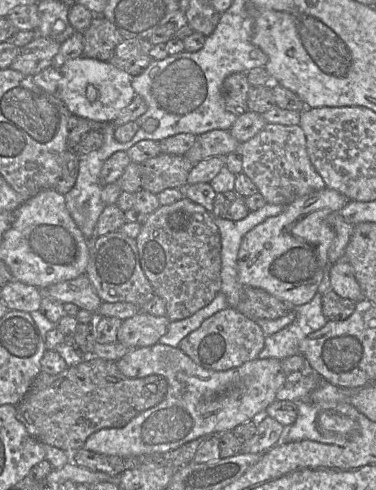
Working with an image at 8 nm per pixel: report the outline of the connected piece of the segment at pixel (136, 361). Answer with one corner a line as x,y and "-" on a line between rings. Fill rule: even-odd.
160,342
147,347
132,349
116,361
120,372
129,378
143,378
160,375
167,380
168,389
164,400
134,417
122,428
105,428
91,434
83,448
96,453
116,456
141,456
161,454
174,450
183,444
204,435
218,435
233,431
235,427
265,415
266,408
276,400
277,392
287,381
282,371
281,360
276,358
257,358
239,367
225,371
206,369
195,363
179,347
164,345

